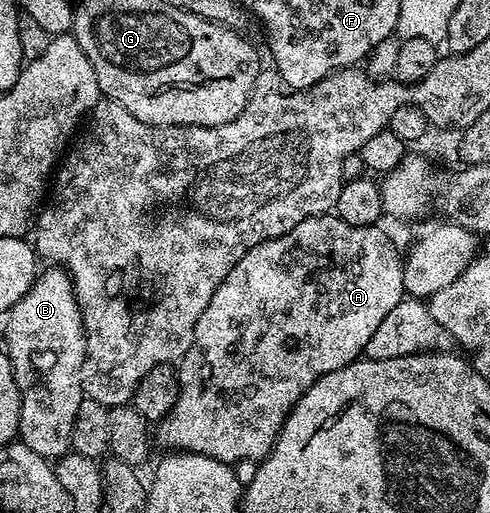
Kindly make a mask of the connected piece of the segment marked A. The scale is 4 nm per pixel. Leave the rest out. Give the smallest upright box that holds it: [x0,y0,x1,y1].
[157,213,405,465]

